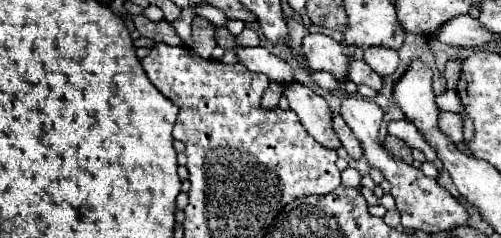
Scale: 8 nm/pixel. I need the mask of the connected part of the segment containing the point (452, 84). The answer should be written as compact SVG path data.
M450 60L446 64L446 72L444 72L444 80L446 80L446 88L448 90L454 90L456 88L456 82L460 78L460 62L456 60Z

